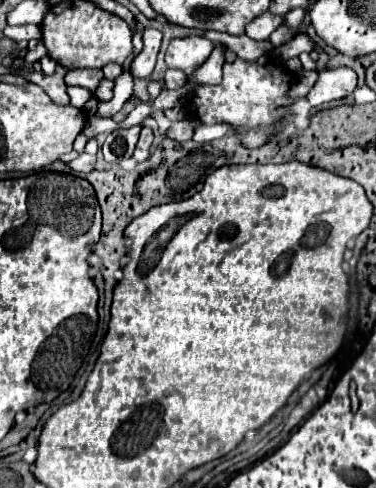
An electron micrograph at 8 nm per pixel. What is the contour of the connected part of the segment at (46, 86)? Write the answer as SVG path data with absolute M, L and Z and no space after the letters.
M57 66L57 72L53 76L47 76L43 72L33 72L33 74L23 74L27 80L31 80L33 84L41 86L45 90L45 94L59 106L67 106L69 104L69 94L67 94L67 84L63 82L65 70L61 66Z

